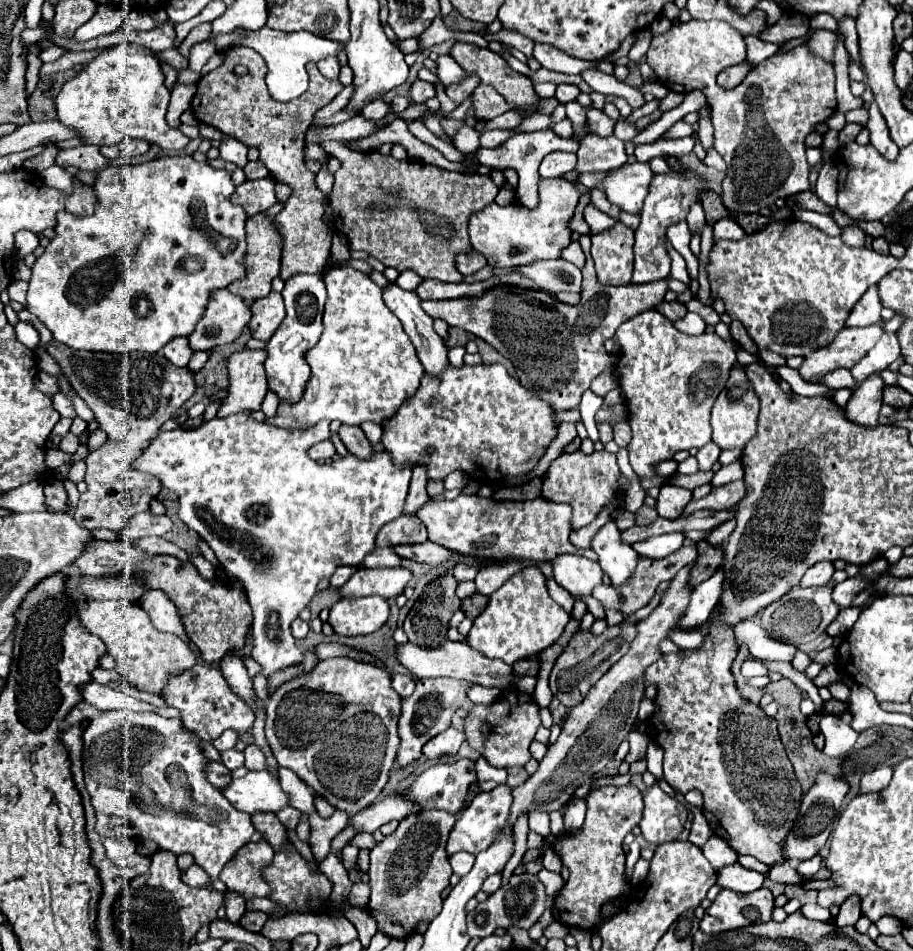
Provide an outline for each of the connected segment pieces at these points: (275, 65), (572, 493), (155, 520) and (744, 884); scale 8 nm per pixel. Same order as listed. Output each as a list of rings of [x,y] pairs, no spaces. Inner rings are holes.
[[[261,28],[257,32],[227,32],[227,34],[209,34],[207,38],[209,42],[215,44],[217,52],[235,48],[235,46],[247,46],[253,48],[257,54],[263,56],[265,64],[267,64],[267,86],[269,86],[269,94],[279,100],[279,102],[289,102],[293,98],[299,98],[307,86],[307,74],[305,74],[305,64],[307,62],[319,62],[319,58],[325,58],[329,54],[337,54],[337,50],[343,46],[339,42],[327,40],[327,38],[319,38],[313,36],[311,32],[279,32],[279,30],[271,30],[271,28]],[[287,82],[293,84],[293,88],[287,88]]]
[[[581,450],[573,454],[561,454],[557,460],[553,460],[553,464],[545,474],[543,498],[551,502],[569,504],[573,508],[573,530],[577,530],[591,524],[597,518],[599,510],[619,494],[617,476],[619,466],[615,454],[609,454],[605,450],[593,452],[591,456],[585,456]]]
[[[141,512],[141,514],[135,514],[129,524],[125,526],[125,530],[121,530],[121,536],[125,540],[137,540],[137,538],[143,538],[143,536],[163,536],[165,532],[169,532],[173,526],[171,518],[169,516],[155,516],[151,512]]]
[[[739,862],[723,868],[717,878],[717,884],[721,888],[729,888],[729,890],[741,892],[741,894],[749,894],[749,892],[759,890],[763,886],[763,882],[765,882],[763,874],[759,874],[755,870],[747,870]]]

